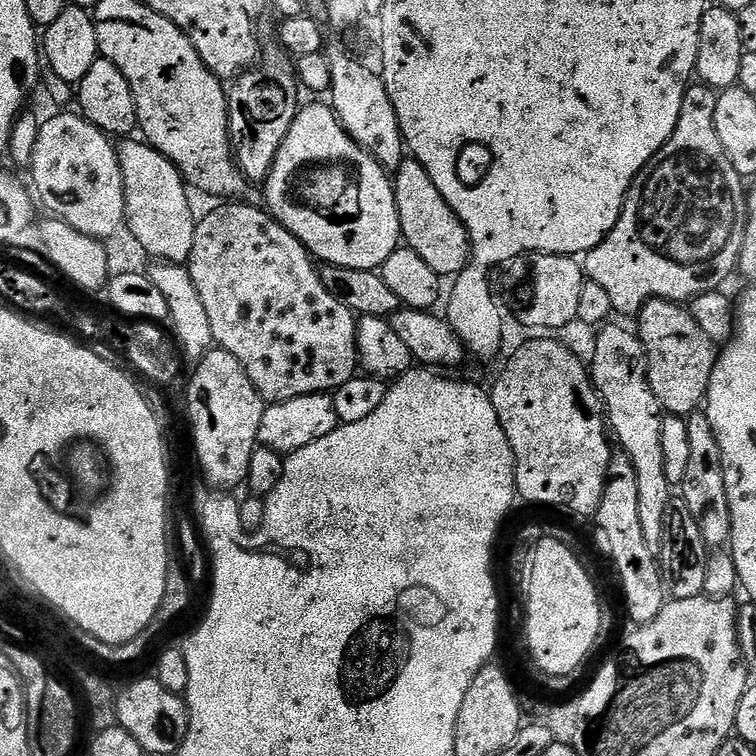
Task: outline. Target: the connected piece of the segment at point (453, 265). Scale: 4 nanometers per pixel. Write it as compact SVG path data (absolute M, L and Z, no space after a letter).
M406 158L394 172L396 205L400 215L400 234L403 243L414 249L426 261L426 266L442 278L455 278L468 265L470 245L464 223L454 214L454 210L438 194L438 186L430 182L430 174L411 158Z

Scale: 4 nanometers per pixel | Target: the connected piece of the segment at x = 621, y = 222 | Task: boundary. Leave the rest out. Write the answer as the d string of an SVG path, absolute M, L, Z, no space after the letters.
M693 82L684 90L682 98L682 110L678 114L678 126L674 126L674 134L662 146L660 153L649 162L647 168L643 168L636 180L632 183L632 189L628 191L628 197L624 199L624 209L610 234L594 250L586 253L582 260L585 277L591 283L602 286L606 290L612 303L613 313L621 312L624 316L635 317L651 300L674 300L677 302L691 302L695 296L701 296L707 292L723 289L724 283L731 278L740 267L740 255L742 254L742 238L746 235L746 222L748 221L748 197L746 195L745 177L730 166L730 158L726 158L726 150L722 150L722 142L718 139L718 130L714 130L714 106L718 106L718 92L715 88L708 87L701 82Z

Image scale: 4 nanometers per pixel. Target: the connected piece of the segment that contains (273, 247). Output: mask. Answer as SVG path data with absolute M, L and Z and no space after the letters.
M244 202L217 203L220 205L213 212L208 212L205 216L201 215L197 219L194 246L190 258L186 261L190 278L194 278L194 286L198 286L198 298L202 298L202 306L206 306L206 314L210 317L212 339L219 347L234 354L234 358L238 358L238 362L242 362L246 374L250 374L250 382L254 382L258 394L266 402L277 404L286 402L290 398L302 398L319 392L331 394L358 375L358 357L356 355L358 317L355 312L342 306L342 302L338 302L338 298L334 298L334 294L330 294L330 290L326 290L326 286L322 286L322 278L317 265L301 240L294 238L294 234L286 231L263 207L260 209L255 208L252 204L240 203Z

